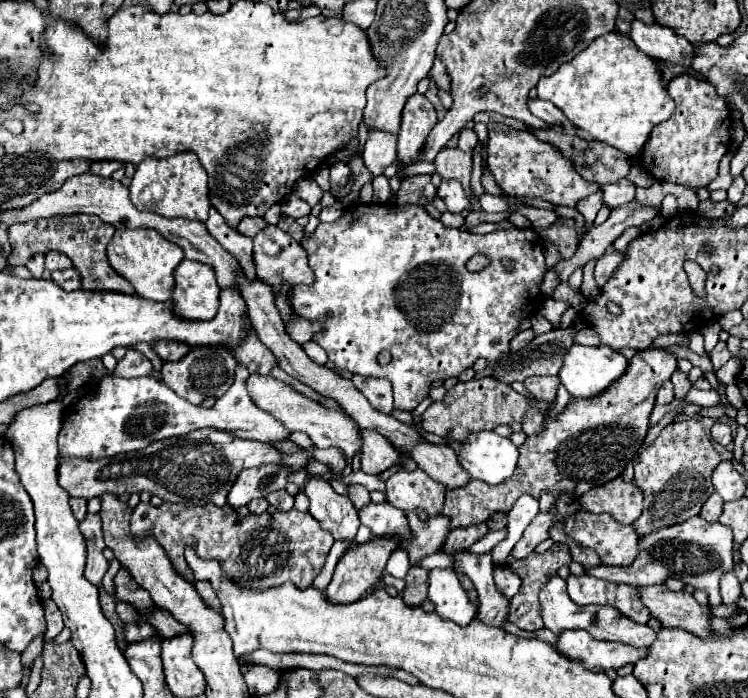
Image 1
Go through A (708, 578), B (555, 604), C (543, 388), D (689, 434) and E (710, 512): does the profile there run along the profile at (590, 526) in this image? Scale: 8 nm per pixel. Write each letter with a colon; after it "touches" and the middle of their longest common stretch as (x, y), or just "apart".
A: touches (626, 565)
B: apart
C: apart
D: touches (636, 530)
E: apart

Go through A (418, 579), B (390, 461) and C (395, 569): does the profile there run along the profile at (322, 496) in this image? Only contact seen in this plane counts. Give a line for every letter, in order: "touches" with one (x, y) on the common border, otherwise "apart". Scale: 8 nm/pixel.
A: apart
B: apart
C: apart

